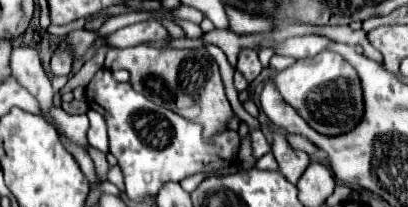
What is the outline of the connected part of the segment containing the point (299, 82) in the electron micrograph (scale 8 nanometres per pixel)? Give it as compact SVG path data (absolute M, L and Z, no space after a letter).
M325 50L313 58L299 58L293 66L275 72L271 78L285 104L293 106L295 112L317 132L335 136L349 132L357 126L363 116L363 94L359 76L353 66L337 52Z

